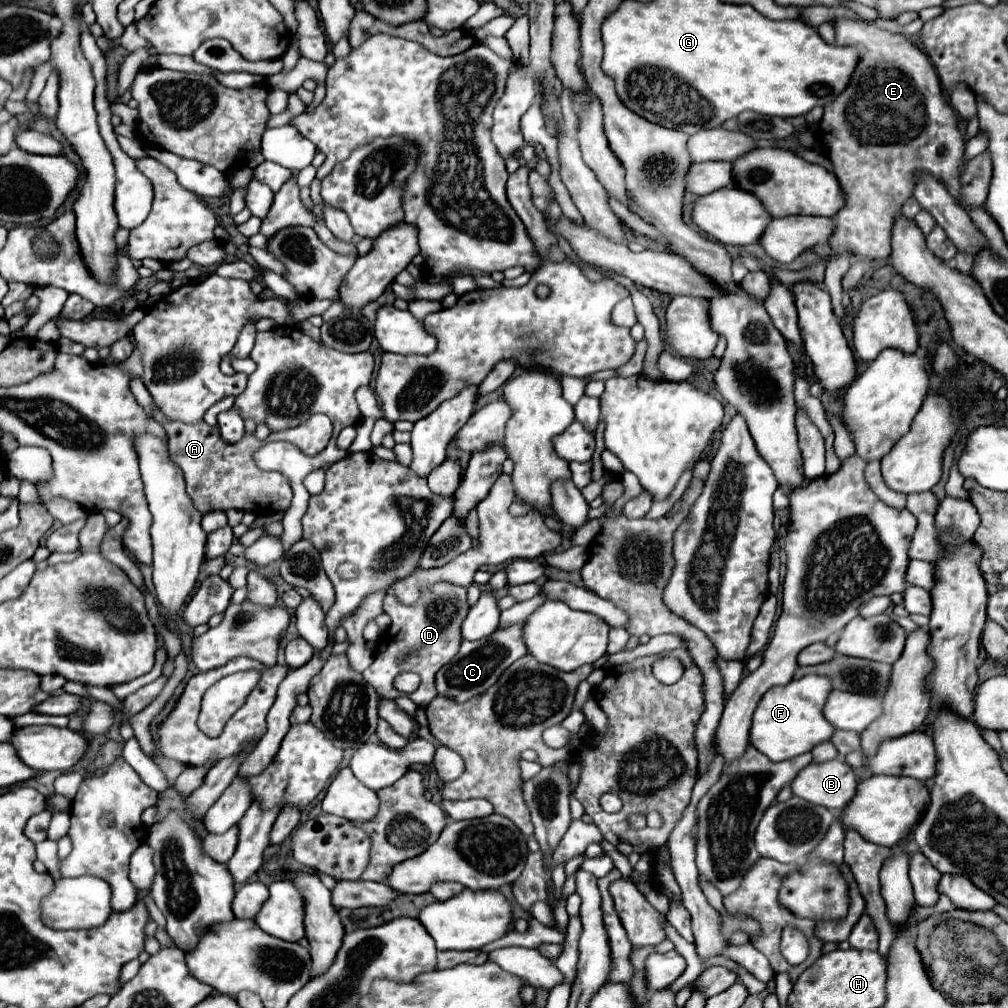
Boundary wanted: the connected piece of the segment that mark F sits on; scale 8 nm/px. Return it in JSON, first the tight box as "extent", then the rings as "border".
{"extent":[749,675,835,761],"border":[[[805,675],[801,679],[793,679],[789,685],[773,687],[765,693],[755,711],[749,735],[751,745],[767,755],[771,761],[785,761],[809,753],[815,745],[829,741],[835,733],[835,727],[823,717],[823,707],[829,693],[831,679],[819,675]]]}

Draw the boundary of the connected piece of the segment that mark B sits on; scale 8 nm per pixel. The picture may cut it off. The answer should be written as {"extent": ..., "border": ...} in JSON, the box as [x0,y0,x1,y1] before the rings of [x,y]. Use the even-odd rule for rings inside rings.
{"extent":[791,759,857,811],"border":[[[841,759],[821,765],[809,763],[791,783],[793,795],[809,803],[823,805],[831,811],[843,811],[855,797],[857,773]]]}

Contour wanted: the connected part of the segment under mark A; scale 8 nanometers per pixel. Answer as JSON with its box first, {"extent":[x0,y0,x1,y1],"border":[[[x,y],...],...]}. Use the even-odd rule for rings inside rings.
{"extent":[163,421,293,513],"border":[[[167,421],[163,427],[169,437],[171,459],[183,469],[187,493],[201,513],[227,509],[277,513],[289,509],[293,491],[287,477],[281,473],[263,471],[255,465],[253,453],[263,445],[255,435],[245,435],[239,443],[231,445],[219,437],[219,427],[211,427],[205,421],[197,425]]]}

